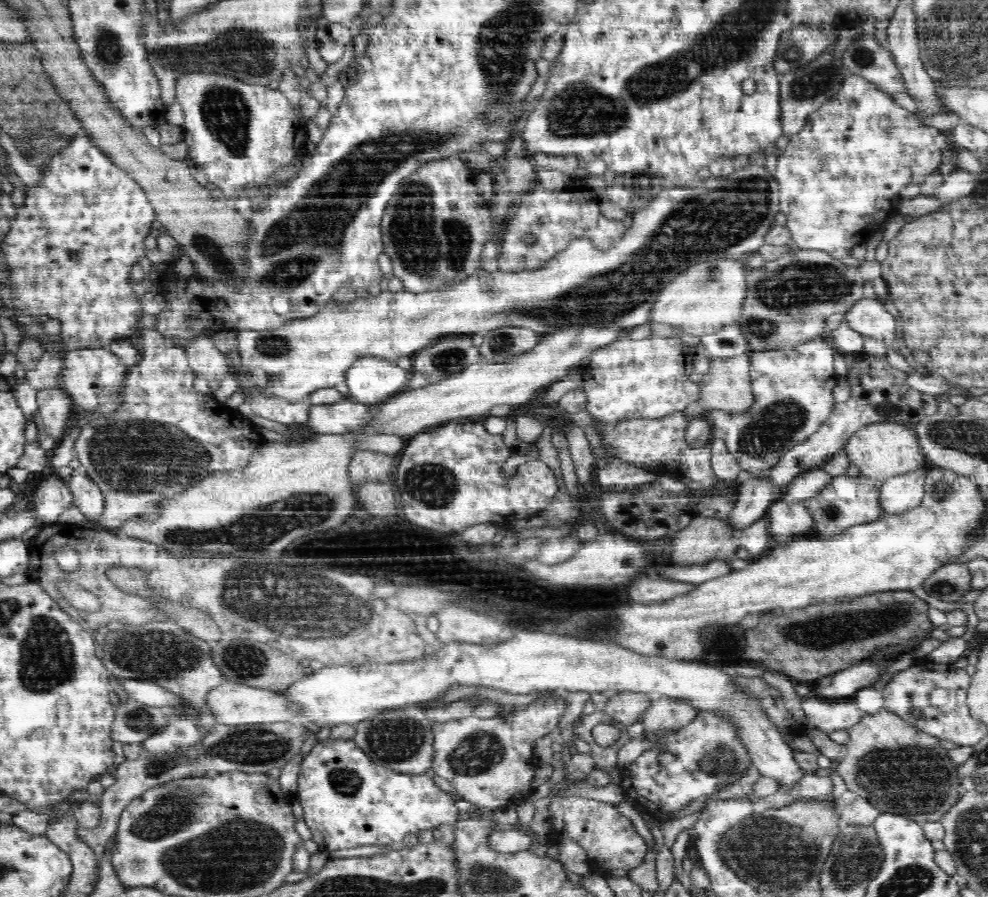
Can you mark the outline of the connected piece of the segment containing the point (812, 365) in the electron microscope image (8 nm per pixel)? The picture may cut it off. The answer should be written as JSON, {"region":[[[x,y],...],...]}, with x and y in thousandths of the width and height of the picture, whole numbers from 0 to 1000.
{"region":[[[826,377],[824,381],[815,381],[810,386],[794,387],[783,390],[759,391],[760,435],[763,438],[763,450],[757,457],[747,462],[735,460],[731,457],[717,456],[713,465],[719,469],[720,486],[722,489],[731,489],[737,504],[743,507],[751,524],[761,528],[780,523],[807,495],[814,493],[830,479],[832,473],[840,466],[846,448],[842,437],[850,420],[844,414],[844,396],[848,391],[840,388],[834,379]]]}

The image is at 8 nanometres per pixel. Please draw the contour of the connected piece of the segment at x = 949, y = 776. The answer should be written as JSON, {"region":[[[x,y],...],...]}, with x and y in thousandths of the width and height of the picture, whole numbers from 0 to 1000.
{"region":[[[893,790],[887,796],[876,796],[859,813],[859,825],[846,861],[860,883],[877,891],[891,907],[911,907],[931,919],[950,915],[975,884],[970,853],[962,848],[961,838],[951,827]]]}

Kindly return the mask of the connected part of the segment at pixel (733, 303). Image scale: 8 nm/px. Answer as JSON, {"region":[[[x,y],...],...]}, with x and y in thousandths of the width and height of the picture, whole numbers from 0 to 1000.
{"region":[[[735,289],[698,297],[668,326],[658,348],[658,360],[678,362],[707,379],[747,360],[757,323],[753,292],[751,289]]]}

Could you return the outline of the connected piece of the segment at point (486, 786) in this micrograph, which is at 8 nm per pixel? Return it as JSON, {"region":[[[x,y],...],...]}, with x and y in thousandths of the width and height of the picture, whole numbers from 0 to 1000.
{"region":[[[545,779],[522,796],[508,795],[499,800],[482,799],[472,796],[456,804],[437,806],[439,817],[439,848],[437,860],[440,864],[455,871],[462,881],[462,886],[477,896],[483,903],[503,903],[513,896],[525,896],[534,891],[538,882],[538,871],[543,865],[543,857],[547,848],[538,841],[538,832],[543,825],[557,818],[565,810],[565,803],[573,789],[572,779]]]}

